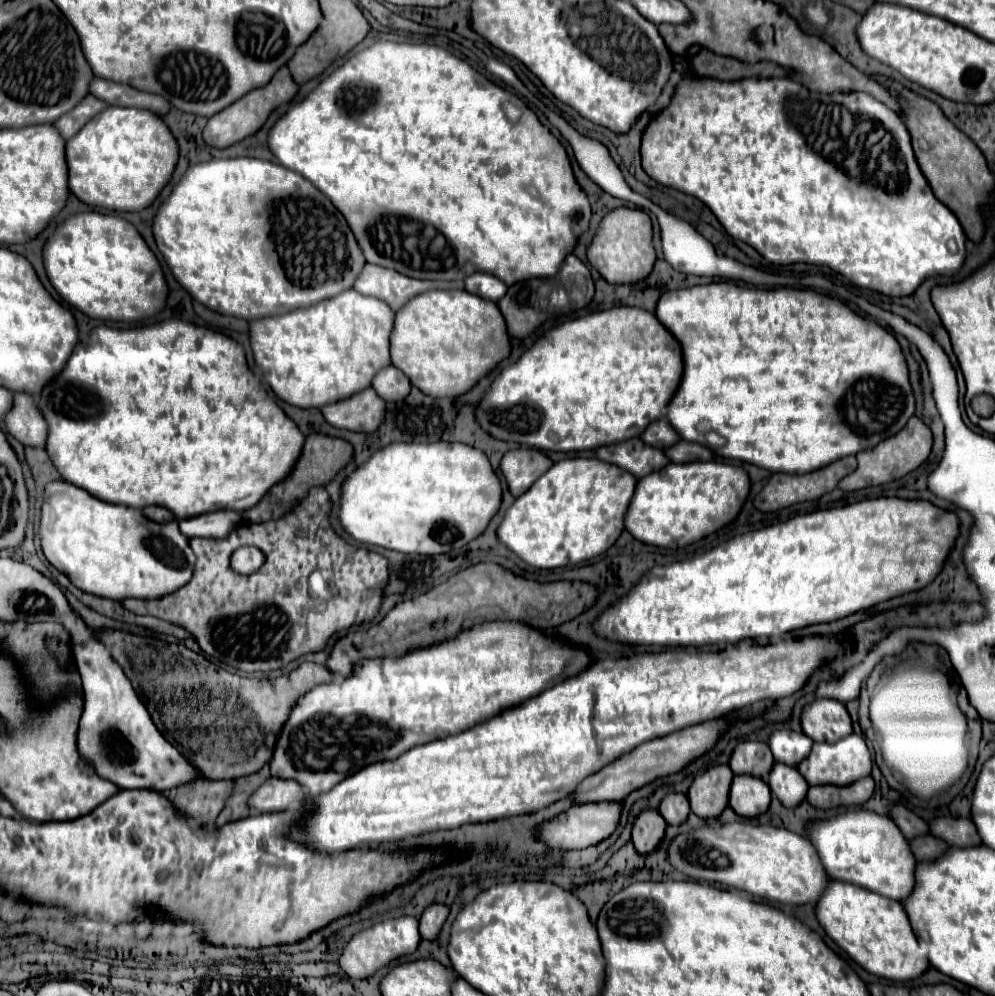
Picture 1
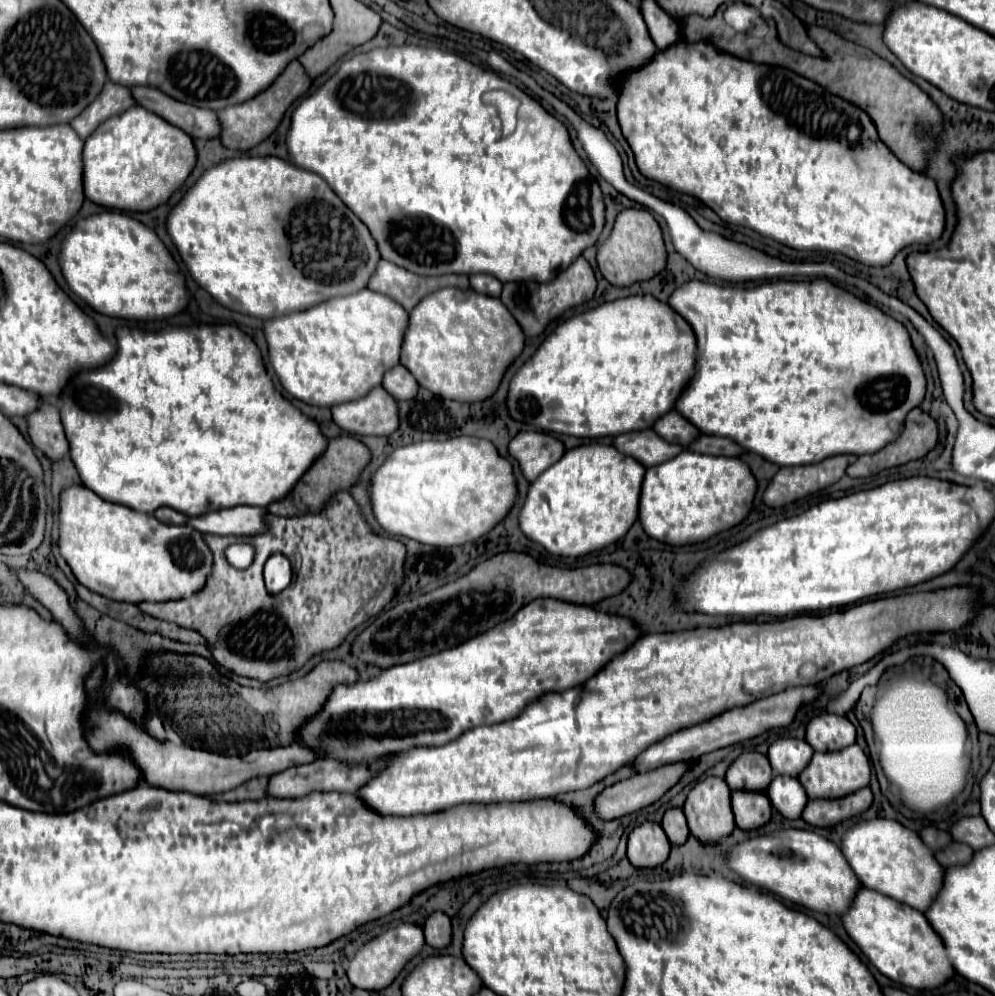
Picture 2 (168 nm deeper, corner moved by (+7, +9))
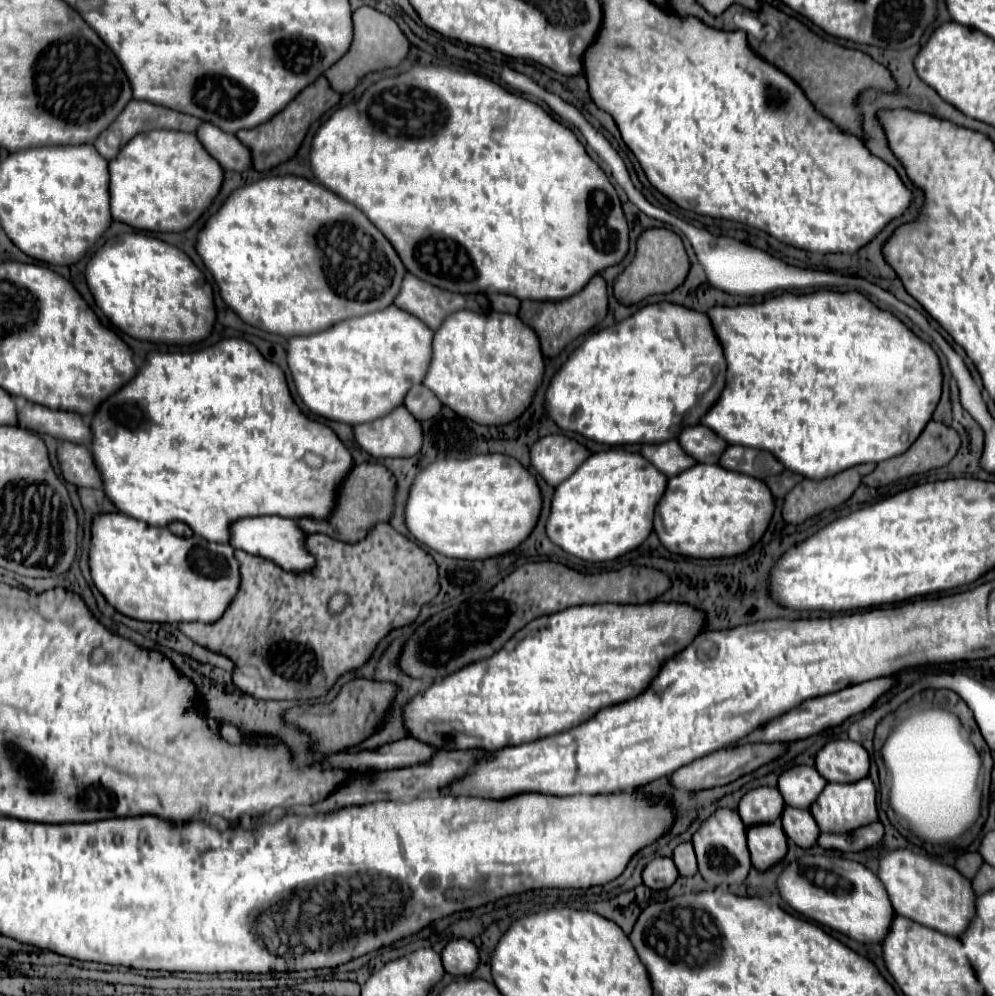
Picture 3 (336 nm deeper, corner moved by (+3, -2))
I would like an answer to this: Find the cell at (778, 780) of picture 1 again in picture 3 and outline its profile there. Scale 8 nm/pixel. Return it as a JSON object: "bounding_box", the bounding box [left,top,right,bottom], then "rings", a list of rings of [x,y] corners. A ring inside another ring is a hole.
{"bounding_box":[781,807,819,849],"rings":[[[785,807],[783,811],[783,817],[781,817],[781,823],[783,823],[783,831],[785,835],[795,843],[799,845],[801,849],[809,849],[817,843],[819,839],[819,827],[813,819],[813,815],[809,815],[809,811],[803,811],[803,809],[793,809],[793,807]]]}

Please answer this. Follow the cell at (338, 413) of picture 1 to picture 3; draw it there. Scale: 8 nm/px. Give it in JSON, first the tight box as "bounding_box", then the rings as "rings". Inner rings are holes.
{"bounding_box":[355,407,423,457],"rings":[[[405,407],[371,423],[355,425],[355,437],[373,457],[413,457],[423,445],[421,423]]]}

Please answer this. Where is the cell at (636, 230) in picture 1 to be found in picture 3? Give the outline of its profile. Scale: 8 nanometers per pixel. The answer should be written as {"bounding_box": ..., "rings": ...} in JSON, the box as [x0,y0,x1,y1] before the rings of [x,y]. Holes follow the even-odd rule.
{"bounding_box":[613,229,689,305],"rings":[[[647,229],[637,241],[637,255],[631,267],[627,267],[615,281],[613,293],[619,303],[635,305],[649,295],[657,293],[671,293],[679,285],[683,285],[689,273],[689,257],[685,253],[681,237],[671,229]]]}

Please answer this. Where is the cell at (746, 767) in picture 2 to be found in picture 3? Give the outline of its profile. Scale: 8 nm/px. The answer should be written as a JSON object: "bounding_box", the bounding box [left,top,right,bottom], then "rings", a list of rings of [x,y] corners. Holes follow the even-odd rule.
{"bounding_box":[739,787,785,827],"rings":[[[773,787],[753,789],[739,803],[739,815],[745,827],[773,823],[781,817],[783,809],[785,809],[783,797],[779,789],[773,789]]]}

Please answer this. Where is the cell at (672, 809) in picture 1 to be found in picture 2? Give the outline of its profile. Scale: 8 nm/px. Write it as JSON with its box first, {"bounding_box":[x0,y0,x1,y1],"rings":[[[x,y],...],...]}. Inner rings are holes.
{"bounding_box":[661,808,689,844],"rings":[[[669,808],[663,814],[661,826],[663,826],[663,830],[665,830],[671,844],[683,844],[687,840],[687,836],[689,836],[687,820],[685,820],[685,814],[683,814],[681,808]]]}

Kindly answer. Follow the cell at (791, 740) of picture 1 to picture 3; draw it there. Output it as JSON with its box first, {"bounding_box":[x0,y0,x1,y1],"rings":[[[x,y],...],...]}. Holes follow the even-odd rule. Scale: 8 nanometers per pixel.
{"bounding_box":[779,765,827,809],"rings":[[[807,765],[793,767],[779,777],[779,791],[785,799],[785,805],[795,809],[809,809],[825,785],[827,781],[817,773],[817,769]]]}

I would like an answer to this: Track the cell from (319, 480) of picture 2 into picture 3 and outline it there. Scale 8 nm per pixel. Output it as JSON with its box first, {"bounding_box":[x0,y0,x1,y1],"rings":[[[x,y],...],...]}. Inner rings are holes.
{"bounding_box":[299,463,397,543],"rings":[[[375,463],[355,465],[353,473],[347,477],[345,487],[339,493],[337,515],[325,521],[299,519],[299,525],[305,533],[323,533],[333,539],[337,537],[343,543],[357,543],[377,523],[389,523],[389,519],[393,517],[393,507],[395,507],[395,491],[397,491],[397,479],[391,471],[387,471],[387,467],[375,465]]]}

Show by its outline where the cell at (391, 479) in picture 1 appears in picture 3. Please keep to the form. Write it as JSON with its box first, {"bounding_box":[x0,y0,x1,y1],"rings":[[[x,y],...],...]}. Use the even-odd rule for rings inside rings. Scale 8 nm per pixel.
{"bounding_box":[407,453,541,559],"rings":[[[487,453],[469,459],[443,459],[423,469],[407,501],[407,527],[429,549],[455,559],[489,559],[523,543],[541,515],[541,489],[517,459]]]}

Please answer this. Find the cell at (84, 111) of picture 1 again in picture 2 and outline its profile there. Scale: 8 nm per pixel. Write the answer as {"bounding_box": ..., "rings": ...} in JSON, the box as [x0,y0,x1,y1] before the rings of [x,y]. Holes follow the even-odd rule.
{"bounding_box":[69,80,135,138],"rings":[[[111,80],[105,82],[101,94],[79,114],[75,116],[69,126],[79,134],[79,138],[89,136],[89,132],[93,132],[93,128],[97,124],[101,124],[101,120],[107,120],[109,116],[131,108],[135,102],[129,96],[129,90],[121,84],[113,84]]]}

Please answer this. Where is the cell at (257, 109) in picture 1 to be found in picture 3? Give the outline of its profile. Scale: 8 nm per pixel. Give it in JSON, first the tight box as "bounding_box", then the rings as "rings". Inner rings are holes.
{"bounding_box":[237,77,341,171],"rings":[[[319,77],[313,85],[309,85],[307,89],[303,89],[281,113],[277,113],[271,121],[255,127],[255,129],[245,129],[245,131],[237,131],[237,139],[249,147],[253,151],[253,167],[259,171],[269,171],[273,167],[277,167],[283,161],[289,161],[297,149],[301,147],[307,129],[311,127],[313,121],[317,121],[323,113],[327,113],[329,109],[333,109],[337,103],[341,101],[341,95],[337,91],[331,89],[329,81],[325,77]]]}

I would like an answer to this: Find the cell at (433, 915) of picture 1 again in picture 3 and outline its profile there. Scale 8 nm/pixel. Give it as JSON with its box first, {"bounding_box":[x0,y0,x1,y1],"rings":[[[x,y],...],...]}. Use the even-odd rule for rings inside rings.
{"bounding_box":[441,939,479,977],"rings":[[[457,939],[443,949],[441,959],[447,973],[457,977],[471,975],[479,965],[479,949],[467,939]]]}

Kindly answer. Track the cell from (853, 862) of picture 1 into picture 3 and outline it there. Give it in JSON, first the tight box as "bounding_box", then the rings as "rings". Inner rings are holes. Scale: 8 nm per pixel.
{"bounding_box":[879,851,973,937],"rings":[[[891,851],[879,863],[879,879],[883,881],[895,911],[907,919],[913,919],[929,929],[941,931],[949,937],[965,933],[973,921],[973,887],[957,869],[941,865],[927,855],[913,851]]]}

